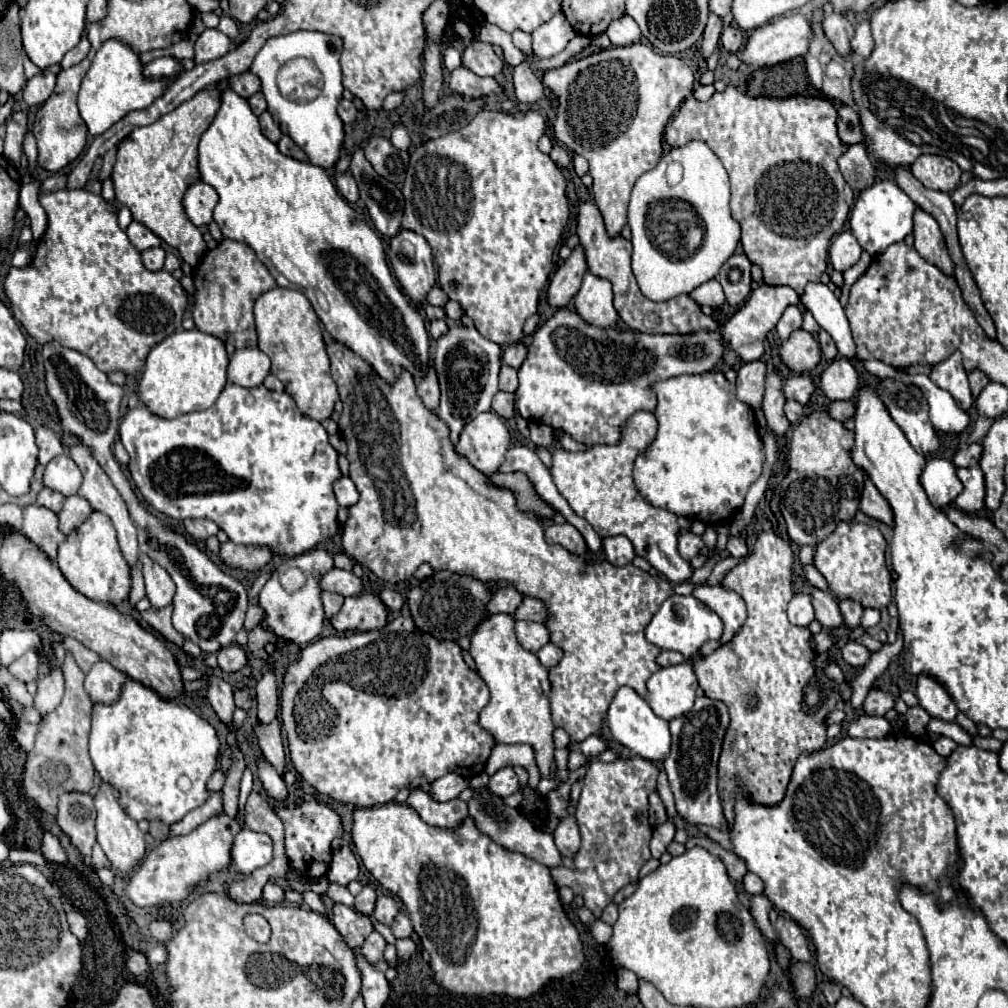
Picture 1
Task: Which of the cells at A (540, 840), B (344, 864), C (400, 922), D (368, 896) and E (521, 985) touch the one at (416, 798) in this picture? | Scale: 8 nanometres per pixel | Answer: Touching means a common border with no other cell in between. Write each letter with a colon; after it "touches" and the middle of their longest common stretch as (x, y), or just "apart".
A: touches (466, 809)
B: apart
C: apart
D: apart
E: touches (433, 824)

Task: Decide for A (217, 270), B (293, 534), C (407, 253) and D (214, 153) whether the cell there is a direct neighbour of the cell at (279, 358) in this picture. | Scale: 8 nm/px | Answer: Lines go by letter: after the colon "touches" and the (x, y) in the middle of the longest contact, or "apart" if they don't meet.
A: touches (253, 313)
B: touches (299, 408)
C: apart
D: touches (305, 296)

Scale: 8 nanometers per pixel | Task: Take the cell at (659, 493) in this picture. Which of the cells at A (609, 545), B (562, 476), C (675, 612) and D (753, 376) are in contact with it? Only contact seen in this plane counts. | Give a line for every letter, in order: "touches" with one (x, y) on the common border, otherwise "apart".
A: apart
B: touches (633, 469)
C: apart
D: touches (737, 397)

